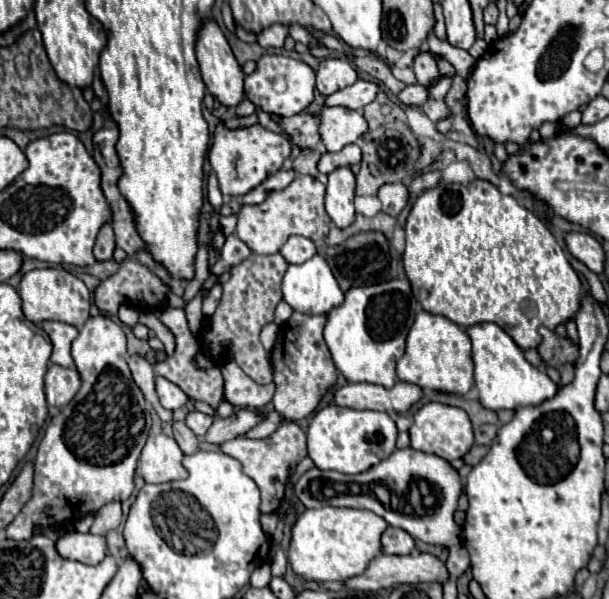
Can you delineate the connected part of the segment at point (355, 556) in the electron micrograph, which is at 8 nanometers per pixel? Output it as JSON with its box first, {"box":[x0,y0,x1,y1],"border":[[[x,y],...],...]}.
{"box":[287,508,387,582],"border":[[[309,508],[297,516],[291,530],[291,546],[287,552],[289,564],[295,574],[311,578],[317,582],[331,580],[349,580],[367,570],[371,558],[383,552],[381,534],[387,528],[387,522],[371,510],[355,508]]]}

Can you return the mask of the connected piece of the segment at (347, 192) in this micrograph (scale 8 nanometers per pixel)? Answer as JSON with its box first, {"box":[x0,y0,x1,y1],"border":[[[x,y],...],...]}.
{"box":[325,166,355,228],"border":[[[349,166],[335,168],[327,182],[327,196],[325,196],[325,210],[329,218],[339,226],[345,228],[355,218],[353,198],[355,198],[355,174]]]}

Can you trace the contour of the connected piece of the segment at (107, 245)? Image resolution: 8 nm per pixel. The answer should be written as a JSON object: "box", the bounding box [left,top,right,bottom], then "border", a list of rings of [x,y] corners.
{"box":[93,222,115,260],"border":[[[105,222],[97,234],[97,242],[93,248],[93,254],[97,260],[109,260],[113,258],[113,250],[115,250],[115,236],[113,236],[113,228],[109,222]]]}

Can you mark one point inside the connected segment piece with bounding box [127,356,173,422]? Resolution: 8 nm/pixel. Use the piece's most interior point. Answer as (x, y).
(142, 371)

